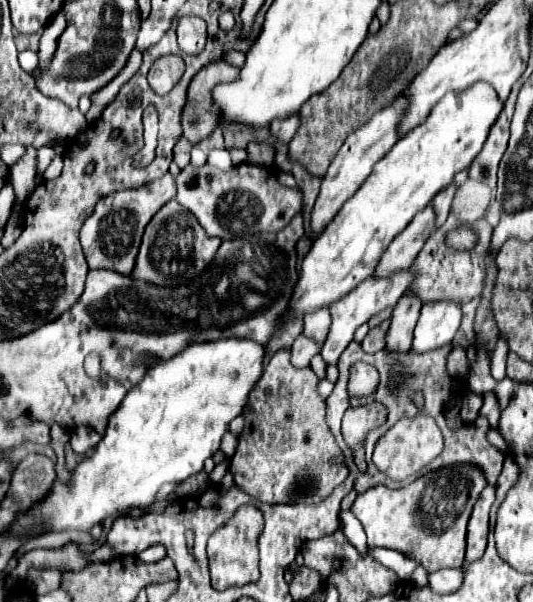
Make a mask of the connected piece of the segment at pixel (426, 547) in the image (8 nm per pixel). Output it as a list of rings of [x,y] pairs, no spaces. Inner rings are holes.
[[[445,466],[399,490],[383,484],[371,486],[358,494],[351,510],[363,524],[367,546],[397,550],[407,558],[421,562],[427,572],[459,568],[465,558],[467,522],[485,486],[485,474],[481,474],[477,466]],[[419,508],[427,510],[427,522],[419,518]]]

